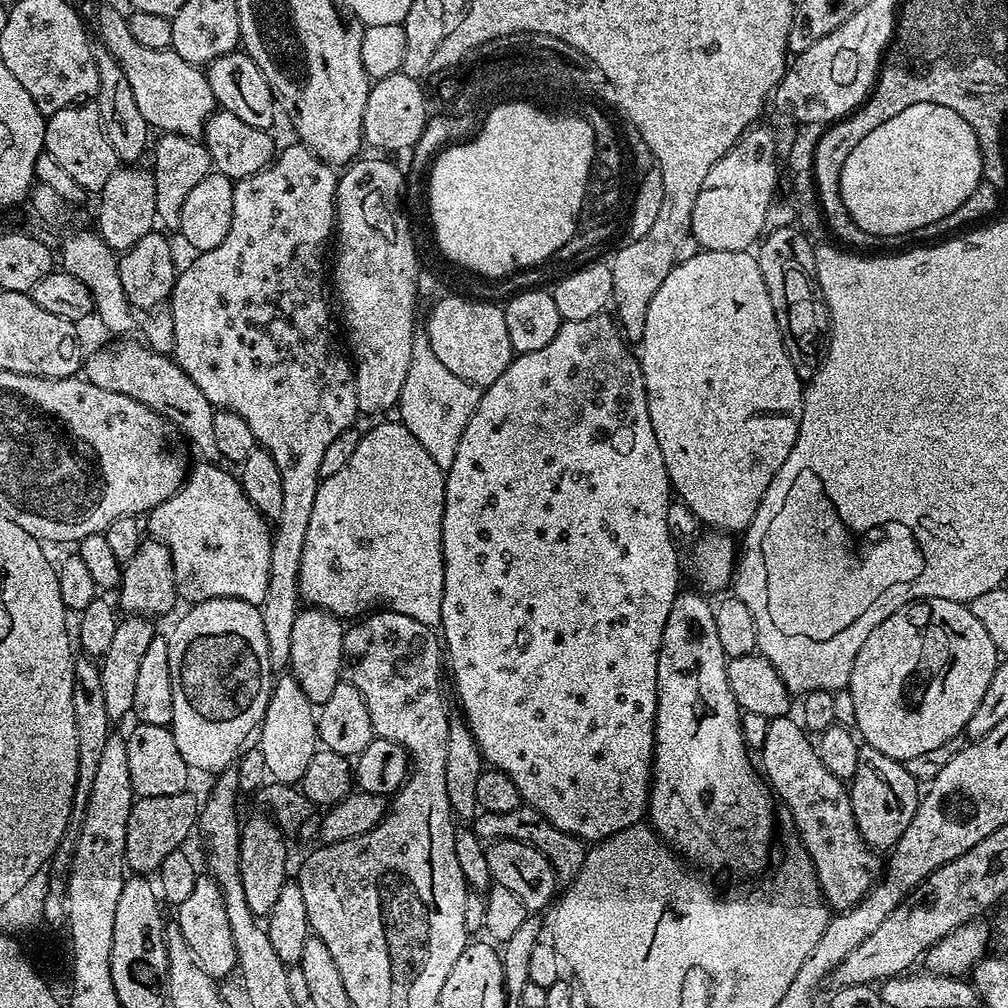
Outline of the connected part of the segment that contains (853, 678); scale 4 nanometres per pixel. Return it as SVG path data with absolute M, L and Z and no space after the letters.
M930 598L929 600L913 600L910 604L903 604L901 608L894 610L894 614L890 614L890 618L883 620L868 635L866 642L862 642L862 650L858 650L858 654L854 658L847 690L854 698L855 731L858 733L859 739L867 747L882 750L882 754L901 762L914 759L918 757L918 754L929 753L930 750L935 750L943 744L953 743L956 740L955 736L967 729L974 710L978 710L978 702L982 702L982 693L990 684L990 678L994 676L997 663L998 653L994 642L990 638L990 634L986 634L982 622L978 622L978 618L974 618L972 609L967 603L946 598Z

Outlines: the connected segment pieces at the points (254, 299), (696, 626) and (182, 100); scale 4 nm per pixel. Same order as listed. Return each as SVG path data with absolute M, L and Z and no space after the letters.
M293 142L289 148L281 147L277 151L273 161L268 167L261 170L261 172L256 172L252 176L247 176L244 180L235 181L234 184L234 214L232 215L232 221L230 222L230 234L226 234L226 238L222 242L222 246L214 246L214 250L206 250L205 252L199 253L195 258L197 260L192 260L188 265L181 267L179 269L176 284L172 288L172 295L170 297L170 305L172 304L172 309L170 309L170 315L172 321L174 322L174 342L176 347L174 349L174 359L178 366L182 366L182 370L186 370L186 374L190 374L190 378L194 378L194 386L198 386L198 390L202 390L202 394L206 394L208 401L212 403L217 409L220 410L231 410L237 412L242 418L246 418L246 426L250 426L250 430L254 434L257 445L264 448L268 451L270 456L274 458L274 462L278 465L278 474L282 474L282 514L280 515L279 520L275 521L274 531L272 533L272 550L270 552L270 582L266 586L266 598L264 599L263 604L259 605L260 613L262 614L262 626L266 630L266 646L268 647L268 653L270 654L270 666L272 667L273 673L280 674L289 667L288 659L290 658L290 634L294 630L294 618L296 613L301 611L302 601L300 598L300 583L298 582L298 574L300 573L300 563L302 562L302 546L306 546L306 529L310 526L310 513L314 510L314 494L318 490L318 486L321 482L320 467L322 466L322 457L326 455L326 449L330 447L330 442L334 442L334 438L338 438L338 434L342 434L347 428L353 427L357 422L358 413L356 411L356 391L354 390L354 378L356 377L354 371L353 361L350 359L349 353L345 351L342 347L340 349L340 344L336 341L336 332L332 329L332 316L334 320L334 312L328 309L328 300L324 297L324 284L326 288L326 264L324 268L324 255L329 255L330 252L330 241L334 236L334 225L336 223L336 181L338 179L337 173L334 171L333 165L325 164L324 161L320 160L311 152L310 149L305 148L303 144L299 142Z
M681 591L674 606L670 606L670 618L666 618L660 643L654 759L646 816L656 835L689 865L697 864L712 872L760 872L768 860L768 847L776 828L776 812L772 809L774 796L754 767L753 757L752 760L748 757L750 749L740 729L742 709L736 705L726 678L728 665L722 645L718 643L713 605L707 604L699 591L691 591Z
M100 8L96 12L96 32L100 35L99 43L126 70L126 79L130 82L130 90L134 90L134 103L137 104L142 118L146 118L149 129L160 128L161 133L173 132L193 138L203 137L204 124L217 111L218 105L210 90L210 82L203 67L186 62L186 58L178 58L171 48L150 50L134 39L128 29L128 16L116 8Z

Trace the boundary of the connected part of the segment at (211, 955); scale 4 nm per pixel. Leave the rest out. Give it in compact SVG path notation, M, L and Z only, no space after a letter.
M197 875L194 891L186 898L186 902L175 905L174 922L180 928L182 938L190 950L194 950L196 961L202 966L204 976L220 980L237 971L236 947L234 934L230 930L230 918L226 918L226 902L222 898L220 888L211 875Z

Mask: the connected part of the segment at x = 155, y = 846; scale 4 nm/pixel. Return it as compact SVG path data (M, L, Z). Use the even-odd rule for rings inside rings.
M185 790L178 794L166 794L158 798L141 796L130 810L130 822L126 826L127 867L136 874L152 874L162 866L162 858L185 847L184 839L197 827L202 807L201 801ZM152 872L152 873L148 873Z

